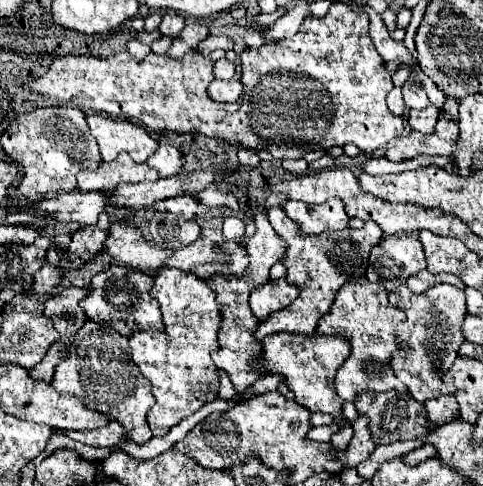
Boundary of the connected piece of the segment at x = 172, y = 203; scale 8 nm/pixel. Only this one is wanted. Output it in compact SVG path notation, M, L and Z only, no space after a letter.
M182 195L178 199L166 199L164 207L166 207L168 213L174 213L174 215L190 221L190 219L196 219L196 207L198 207L198 203L194 203L194 197Z

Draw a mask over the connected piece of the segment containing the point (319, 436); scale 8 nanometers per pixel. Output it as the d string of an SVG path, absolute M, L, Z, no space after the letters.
M336 425L312 427L312 431L310 431L310 439L316 439L316 441L330 441L330 437L332 437L338 429L340 429L340 427L336 427Z

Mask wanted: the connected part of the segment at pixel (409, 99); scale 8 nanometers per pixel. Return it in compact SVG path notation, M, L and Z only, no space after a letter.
M414 74L410 76L412 81L406 81L402 85L402 95L404 95L404 103L408 109L424 109L430 105L424 89L418 85L419 80Z

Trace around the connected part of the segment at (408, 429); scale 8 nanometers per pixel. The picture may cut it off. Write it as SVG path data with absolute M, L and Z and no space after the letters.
M368 391L368 393L358 395L354 405L360 415L366 415L370 419L370 433L372 433L372 441L376 445L388 445L388 443L396 443L396 441L404 441L404 439L416 439L416 437L428 435L434 429L434 423L430 423L426 419L424 405L418 403L408 393Z

